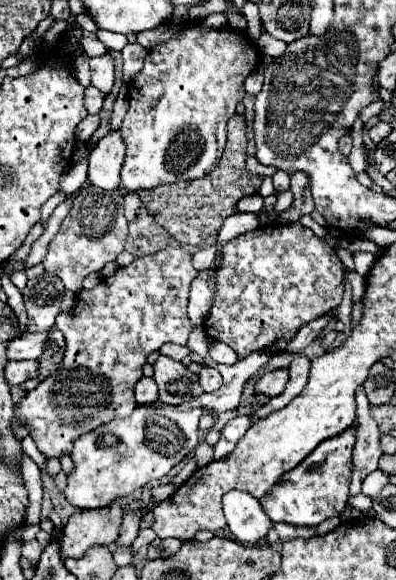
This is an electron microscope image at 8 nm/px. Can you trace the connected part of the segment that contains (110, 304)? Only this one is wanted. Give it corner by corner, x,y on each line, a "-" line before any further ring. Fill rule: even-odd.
166,247
164,251
138,257
130,265
120,267
112,277
104,277
94,289
82,289
78,293
76,307
70,313
60,313
56,317
56,327
66,339
66,353
60,363
64,367
52,373
48,381
40,381
36,389
28,391
16,409
16,419
30,427
30,435
46,459
70,455
72,443
80,435
94,431
112,419
128,417
138,407
134,399
134,387
142,379
142,365
146,365
148,355
170,341
186,345
194,329
186,307
190,281
196,275
198,271
192,267
192,255
186,249

